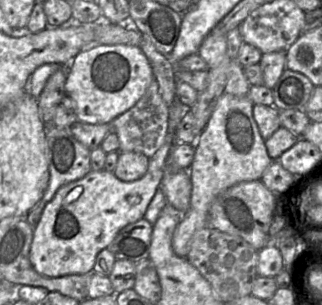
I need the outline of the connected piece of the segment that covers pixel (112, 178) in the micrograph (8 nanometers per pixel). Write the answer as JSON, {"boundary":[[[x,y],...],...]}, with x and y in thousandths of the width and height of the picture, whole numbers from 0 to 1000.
{"boundary":[[[522,390],[522,436],[519,436],[519,446],[516,446],[516,459],[512,459],[509,472],[497,482],[497,489],[466,518],[460,557],[441,584],[435,584],[429,590],[419,590],[419,593],[410,593],[410,597],[382,597],[373,587],[366,587],[354,567],[335,564],[326,554],[311,557],[311,561],[283,557],[258,584],[252,584],[239,593],[211,600],[211,603],[193,610],[189,616],[183,616],[177,633],[171,636],[168,649],[143,672],[143,679],[140,679],[140,685],[130,698],[130,708],[124,715],[121,731],[106,748],[102,787],[99,787],[99,797],[96,797],[93,830],[90,830],[90,849],[93,849],[93,859],[96,859],[99,872],[106,875],[106,882],[124,902],[140,905],[140,908],[158,908],[158,911],[189,908],[189,905],[205,905],[205,902],[220,902],[220,898],[292,895],[289,882],[292,882],[292,866],[295,866],[295,856],[298,856],[301,833],[314,820],[342,807],[342,800],[351,793],[351,787],[357,784],[363,767],[385,744],[391,744],[394,738],[401,738],[407,731],[416,731],[416,728],[447,715],[447,705],[453,698],[453,689],[457,689],[469,656],[475,652],[488,620],[497,613],[497,600],[500,600],[503,584],[506,584],[512,548],[519,541],[519,518],[525,511],[525,502],[528,502],[531,489],[550,469],[559,469],[559,466],[543,462],[540,439],[525,436],[525,390]]]}

